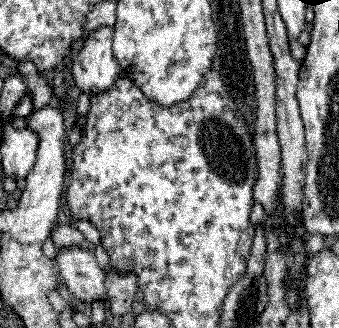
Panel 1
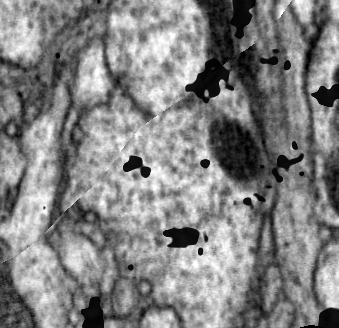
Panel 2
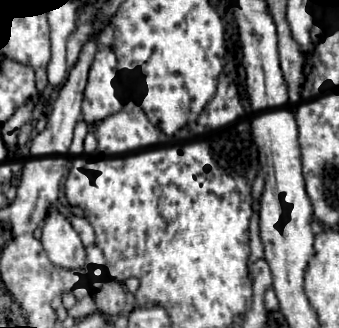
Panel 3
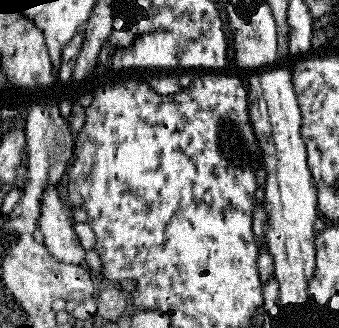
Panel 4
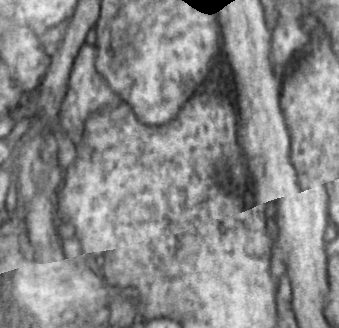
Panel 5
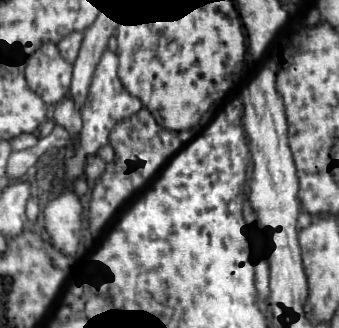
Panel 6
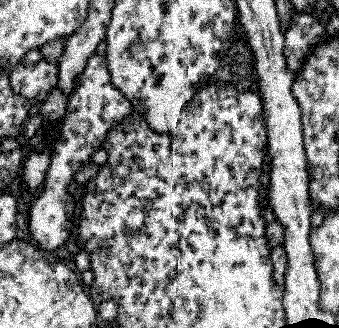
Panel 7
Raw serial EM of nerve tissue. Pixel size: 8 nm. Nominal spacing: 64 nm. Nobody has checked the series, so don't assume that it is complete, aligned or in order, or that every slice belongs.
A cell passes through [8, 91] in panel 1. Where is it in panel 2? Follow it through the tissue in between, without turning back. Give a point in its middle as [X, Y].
[12, 105]

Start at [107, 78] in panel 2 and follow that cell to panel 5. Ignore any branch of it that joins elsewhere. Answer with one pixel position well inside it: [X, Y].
[87, 92]

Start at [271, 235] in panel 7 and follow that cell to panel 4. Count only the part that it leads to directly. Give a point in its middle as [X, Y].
[265, 261]

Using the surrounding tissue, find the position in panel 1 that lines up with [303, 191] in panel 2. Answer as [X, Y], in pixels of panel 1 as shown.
[295, 198]

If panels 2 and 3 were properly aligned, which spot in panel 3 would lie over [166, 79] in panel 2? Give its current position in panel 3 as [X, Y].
[178, 86]

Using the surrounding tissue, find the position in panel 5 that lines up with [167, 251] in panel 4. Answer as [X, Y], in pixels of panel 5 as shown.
[179, 260]

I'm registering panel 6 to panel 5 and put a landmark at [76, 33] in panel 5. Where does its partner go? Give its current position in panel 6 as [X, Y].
[98, 40]

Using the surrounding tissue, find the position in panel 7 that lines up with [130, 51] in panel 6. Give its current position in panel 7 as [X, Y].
[119, 54]

